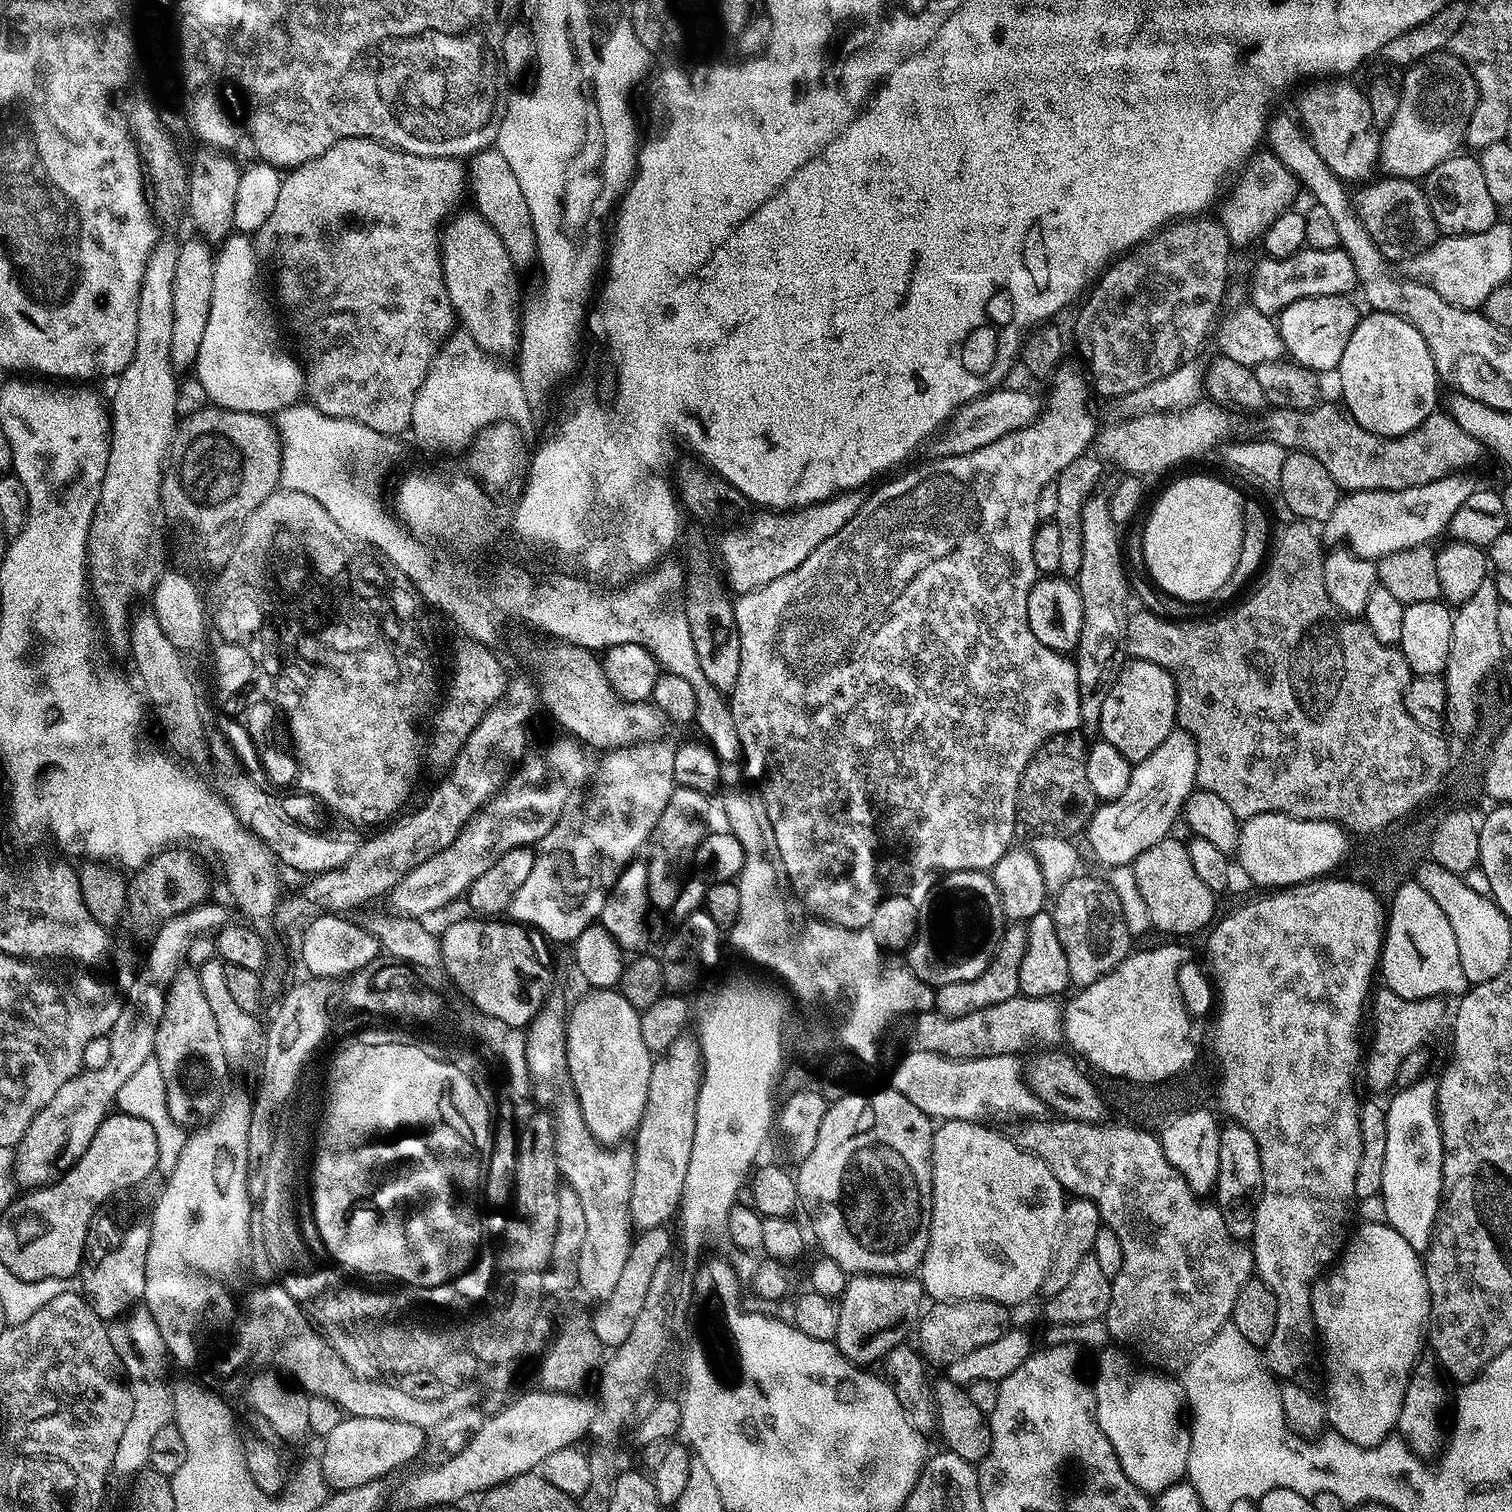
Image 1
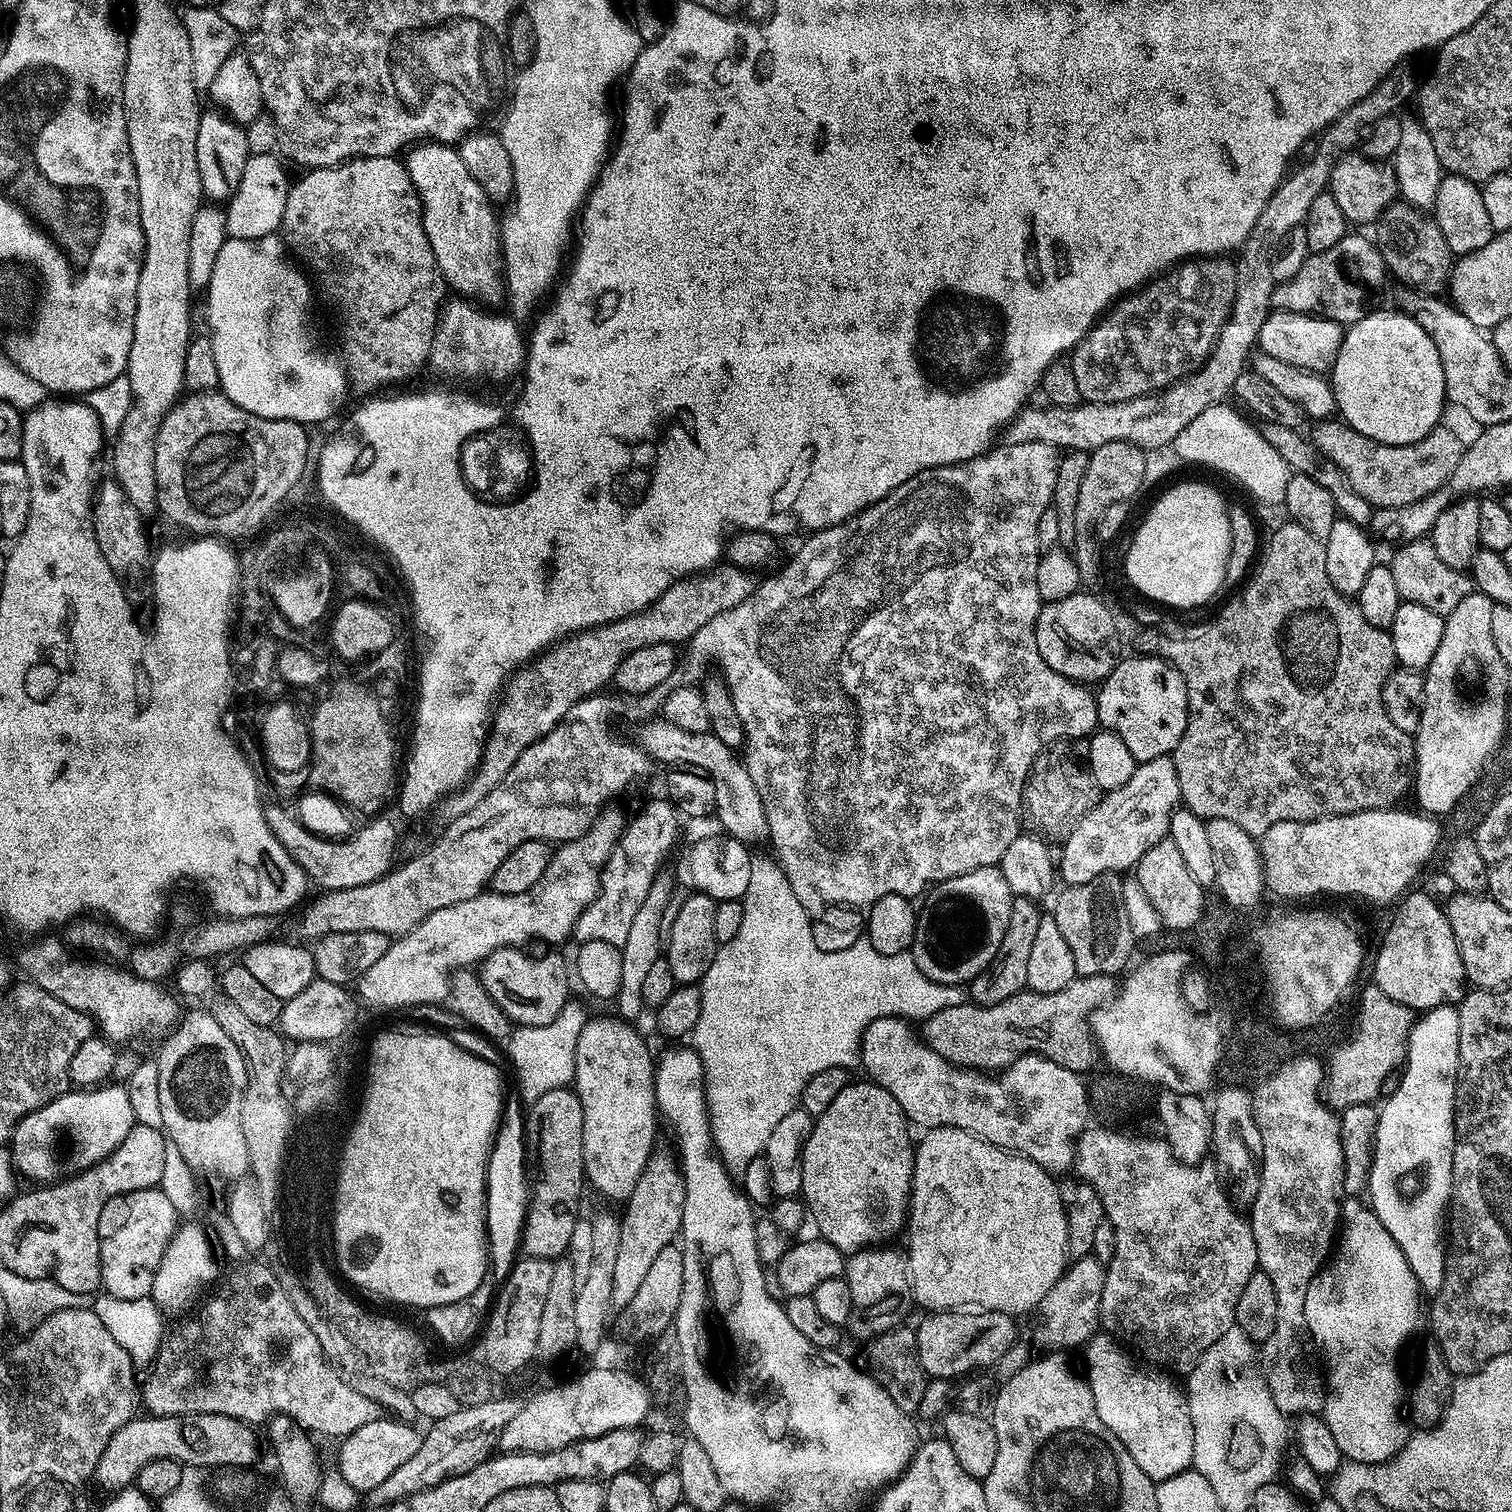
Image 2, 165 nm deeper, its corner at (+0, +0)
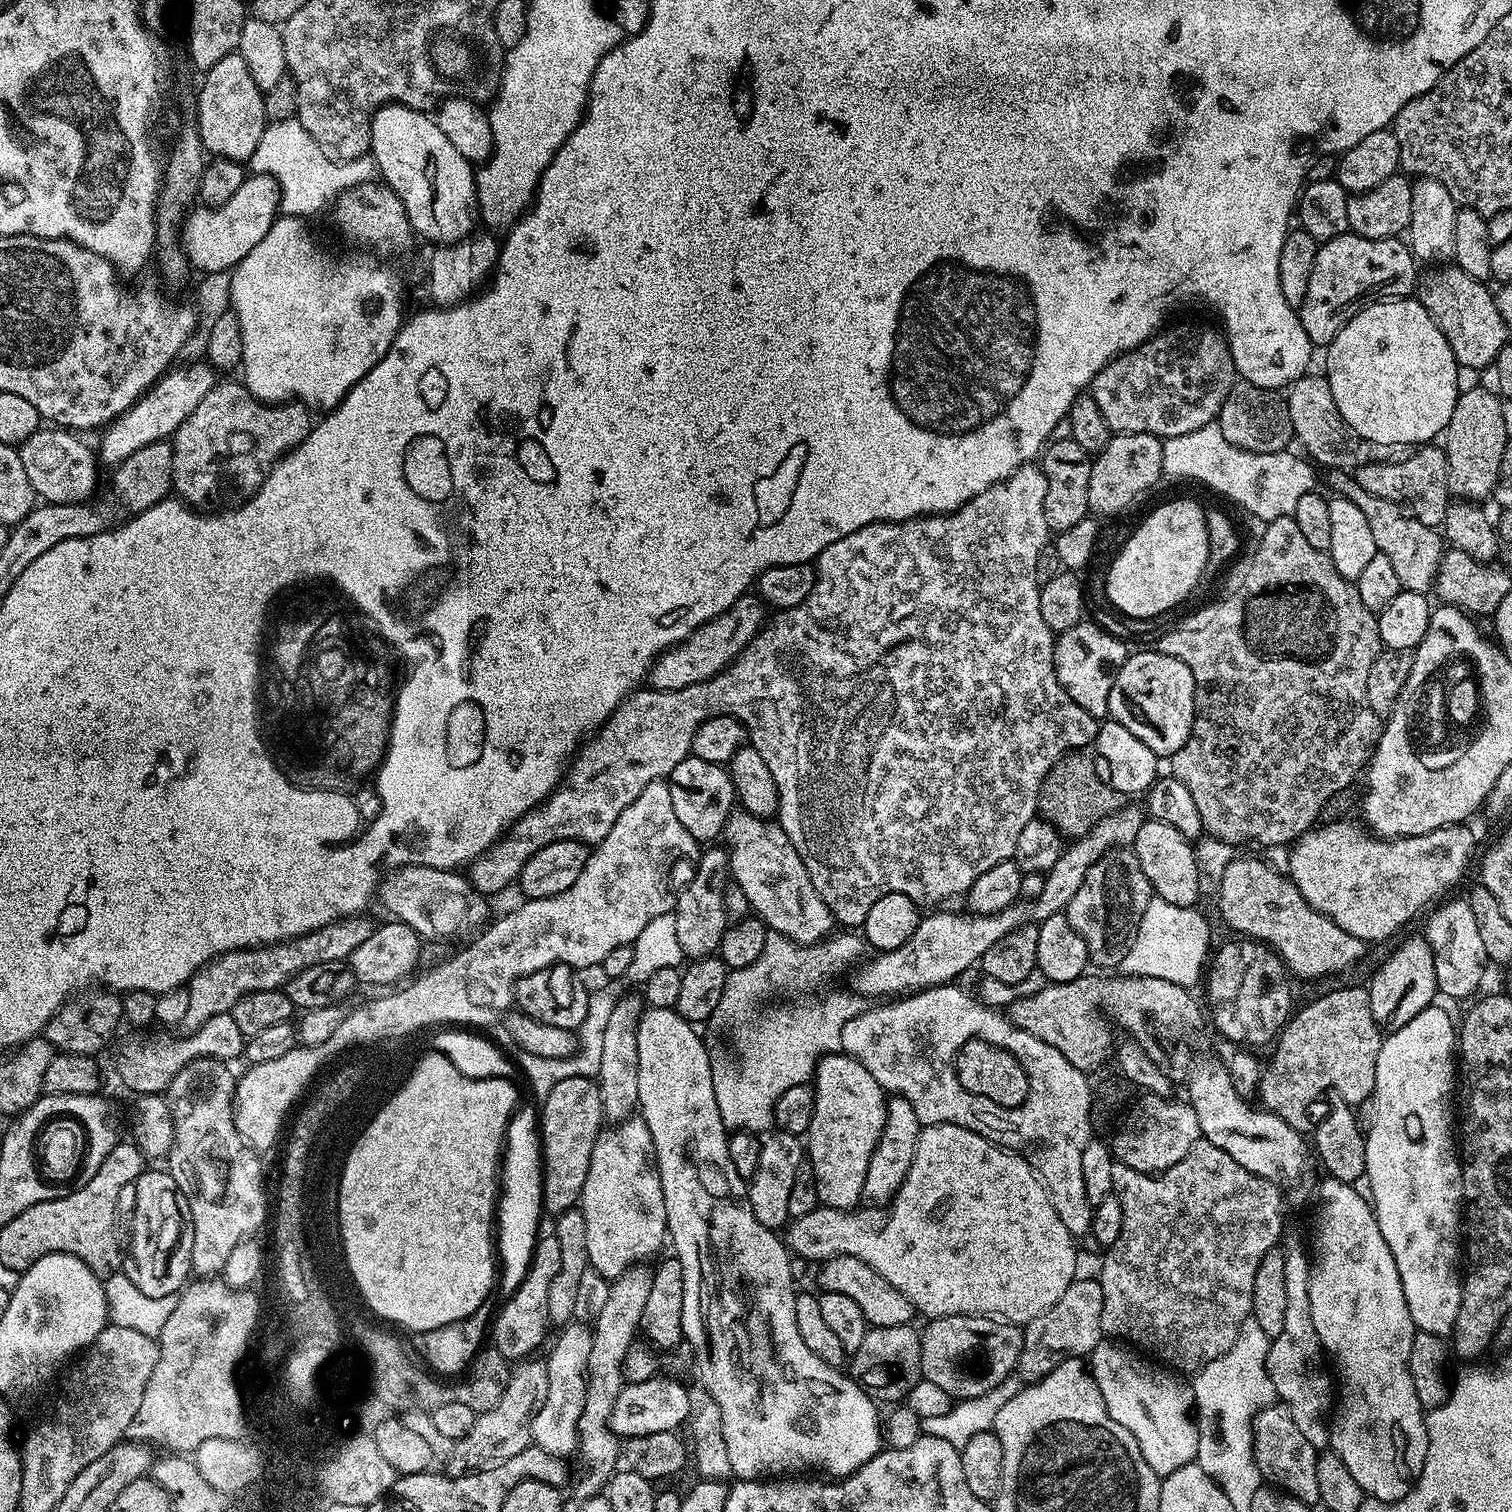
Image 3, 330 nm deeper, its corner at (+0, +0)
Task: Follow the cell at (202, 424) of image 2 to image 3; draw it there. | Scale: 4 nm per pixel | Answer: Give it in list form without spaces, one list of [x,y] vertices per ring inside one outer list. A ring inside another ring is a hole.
[[[217,383],[171,437],[175,495],[196,510],[240,507],[262,487],[264,479],[272,473],[272,465],[311,434],[311,415],[303,402],[266,404],[252,396],[243,383]]]

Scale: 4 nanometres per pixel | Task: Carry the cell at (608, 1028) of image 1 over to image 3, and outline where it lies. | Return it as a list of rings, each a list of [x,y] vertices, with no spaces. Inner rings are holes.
[[[638,1114],[621,1119],[615,1126],[605,1127],[594,1142],[594,1154],[590,1154],[590,1170],[586,1170],[586,1186],[582,1186],[578,1211],[586,1218],[588,1263],[609,1282],[620,1277],[627,1268],[648,1262],[644,1260],[650,1259],[663,1244],[665,1247],[668,1236],[666,1202],[662,1198],[654,1138],[650,1138],[650,1130]]]

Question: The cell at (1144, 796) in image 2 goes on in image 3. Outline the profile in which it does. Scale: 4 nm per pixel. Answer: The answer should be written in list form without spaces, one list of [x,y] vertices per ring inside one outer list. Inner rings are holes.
[[[1125,806],[1111,816],[1102,818],[1102,822],[1095,824],[1085,836],[1073,839],[1069,843],[1072,845],[1069,848],[1067,845],[1061,851],[1060,860],[1054,862],[1054,866],[1044,876],[1042,894],[1038,894],[1031,902],[1017,902],[1006,906],[1001,912],[992,912],[989,916],[965,914],[963,911],[940,912],[944,910],[933,911],[936,912],[933,916],[925,915],[914,934],[910,934],[910,938],[905,944],[898,946],[898,950],[873,955],[873,960],[865,959],[855,969],[857,972],[852,976],[852,984],[857,989],[853,989],[866,998],[896,998],[901,994],[915,994],[925,988],[955,981],[955,976],[962,975],[971,964],[979,962],[986,950],[990,950],[990,946],[998,942],[998,938],[1004,938],[1006,934],[1029,922],[1039,922],[1064,912],[1070,898],[1074,898],[1075,892],[1078,891],[1078,886],[1082,886],[1086,870],[1094,866],[1094,862],[1098,862],[1098,858],[1111,848],[1135,845],[1136,835],[1145,819],[1146,812],[1143,807]]]

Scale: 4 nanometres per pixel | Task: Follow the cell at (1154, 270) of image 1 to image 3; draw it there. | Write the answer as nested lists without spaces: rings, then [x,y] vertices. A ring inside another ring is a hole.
[[[1180,324],[1177,328],[1165,327],[1136,348],[1121,352],[1095,376],[1090,395],[1098,402],[1102,418],[1106,418],[1113,433],[1145,432],[1151,436],[1167,438],[1198,431],[1213,423],[1226,402],[1226,394],[1238,382],[1236,367],[1228,349],[1228,341],[1219,331],[1203,328],[1200,324]]]

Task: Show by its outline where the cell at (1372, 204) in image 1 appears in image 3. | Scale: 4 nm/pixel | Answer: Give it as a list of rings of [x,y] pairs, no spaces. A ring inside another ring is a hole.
[[[1436,266],[1433,268],[1436,268],[1433,270],[1433,272],[1428,272],[1425,274],[1423,273],[1422,276],[1422,287],[1419,289],[1418,292],[1418,299],[1420,302],[1420,305],[1425,308],[1426,311],[1430,314],[1430,318],[1432,321],[1436,323],[1437,326],[1439,326],[1440,329],[1444,331],[1444,337],[1446,338],[1446,342],[1450,346],[1450,350],[1454,354],[1454,358],[1456,359],[1457,365],[1461,369],[1464,368],[1484,368],[1487,366],[1495,365],[1496,362],[1496,356],[1500,351],[1504,348],[1505,344],[1509,343],[1510,340],[1510,329],[1506,326],[1506,322],[1502,318],[1502,314],[1498,310],[1496,306],[1496,301],[1494,299],[1494,292],[1493,289],[1488,289],[1489,286],[1485,281],[1483,280],[1475,280],[1474,278],[1470,278],[1470,274],[1466,274],[1463,270],[1461,270],[1458,267],[1455,266],[1449,266],[1449,268],[1444,268],[1448,266]]]

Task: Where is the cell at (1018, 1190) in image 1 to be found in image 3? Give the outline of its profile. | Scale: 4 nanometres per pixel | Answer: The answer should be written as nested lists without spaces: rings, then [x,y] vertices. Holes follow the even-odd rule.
[[[929,1124],[921,1127],[918,1150],[914,1150],[914,1162],[910,1162],[910,1170],[900,1184],[900,1189],[887,1205],[886,1211],[888,1211],[888,1216],[883,1216],[880,1213],[883,1211],[876,1206],[864,1206],[859,1210],[817,1206],[810,1214],[795,1217],[787,1225],[782,1239],[793,1257],[801,1256],[804,1260],[823,1262],[835,1256],[853,1256],[866,1262],[874,1270],[878,1270],[878,1274],[882,1274],[882,1278],[886,1278],[886,1282],[890,1282],[890,1286],[894,1286],[894,1290],[906,1294],[913,1309],[919,1315],[921,1312],[924,1318],[991,1316],[1009,1324],[1023,1326],[1041,1316],[1046,1310],[1050,1310],[1050,1306],[1054,1306],[1054,1302],[1058,1302],[1058,1298],[1062,1298],[1062,1294],[1066,1294],[1066,1290],[1072,1285],[1073,1280],[1077,1279],[1077,1241],[1070,1234],[1070,1230],[1066,1230],[1066,1226],[1062,1226],[1062,1218],[1058,1218],[1058,1210],[1054,1210],[1044,1184],[1036,1177],[1036,1171],[1027,1164],[1019,1152],[1010,1152],[1006,1148],[1001,1148],[992,1140],[982,1138],[962,1126]]]

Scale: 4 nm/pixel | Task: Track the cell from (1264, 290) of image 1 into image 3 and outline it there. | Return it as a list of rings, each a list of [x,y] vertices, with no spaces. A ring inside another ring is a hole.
[[[1345,234],[1325,240],[1317,247],[1314,270],[1310,270],[1310,286],[1298,309],[1302,330],[1314,346],[1327,346],[1332,339],[1360,312],[1360,309],[1389,298],[1408,298],[1417,291],[1418,261],[1403,239],[1367,240]]]

